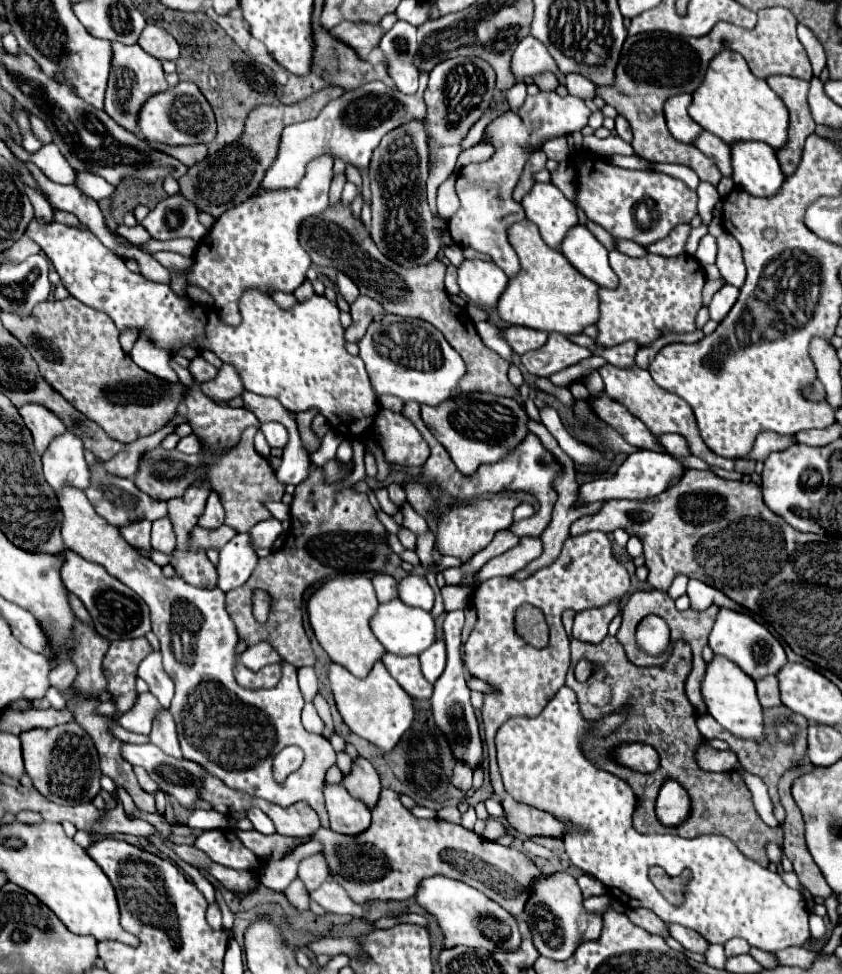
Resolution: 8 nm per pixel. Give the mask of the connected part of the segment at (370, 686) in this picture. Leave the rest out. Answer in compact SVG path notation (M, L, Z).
M381 661L375 663L375 667L371 669L371 673L365 679L357 679L345 667L331 663L329 683L331 683L331 691L335 695L335 703L337 703L337 709L343 717L345 725L359 737L363 737L369 743L373 743L375 747L379 747L383 753L389 753L401 741L403 733L411 727L411 721L415 719L413 699L387 673L387 669Z

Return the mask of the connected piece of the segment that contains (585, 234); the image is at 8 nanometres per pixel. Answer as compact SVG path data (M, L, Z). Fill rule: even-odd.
M573 227L561 243L561 253L581 275L595 281L599 287L615 289L619 285L617 275L609 267L607 249L593 237L587 227Z

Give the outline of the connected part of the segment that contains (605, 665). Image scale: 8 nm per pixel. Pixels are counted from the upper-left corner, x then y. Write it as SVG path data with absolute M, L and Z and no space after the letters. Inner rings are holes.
M607 635L599 645L571 639L571 667L575 667L581 659L593 663L593 675L585 683L579 683L571 669L565 681L577 693L581 713L589 719L597 719L623 705L629 705L629 711L631 711L631 717L619 727L617 733L609 735L607 739L599 739L599 745L591 745L591 749L585 743L585 753L595 759L593 761L595 765L599 765L601 769L609 773L619 775L633 787L637 795L637 811L633 815L633 827L639 833L647 833L647 835L663 835L663 833L675 833L681 837L699 837L699 835L711 835L711 833L725 835L739 847L739 851L745 857L757 861L763 867L769 867L765 845L767 843L777 843L779 847L783 845L781 825L767 827L761 821L761 817L757 815L753 807L751 791L745 785L739 771L733 769L733 771L723 771L723 773L711 773L711 771L699 769L695 761L695 751L699 747L699 741L703 741L703 735L697 729L697 711L685 695L685 681L693 667L691 647L685 641L675 641L673 655L663 667L637 667L629 663L621 643L611 635ZM629 741L647 743L655 747L655 751L659 751L659 757L661 757L659 771L651 775L643 775L617 763L613 759L615 747L629 743ZM661 777L675 777L677 781L681 781L681 785L685 785L685 789L693 797L693 813L683 825L673 827L673 829L663 827L657 821L655 811L653 811L657 791L661 787Z

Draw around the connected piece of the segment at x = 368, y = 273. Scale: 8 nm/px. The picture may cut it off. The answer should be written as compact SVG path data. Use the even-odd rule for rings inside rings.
M341 203L335 209L325 209L319 217L309 217L301 225L299 241L303 249L311 255L311 261L315 265L331 267L341 273L347 273L347 277L355 279L355 285L363 295L375 297L385 307L385 313L395 313L401 317L419 317L435 325L445 335L445 339L451 341L451 347L463 357L467 365L467 373L459 381L459 387L463 391L487 391L487 393L517 399L517 387L513 387L507 379L509 363L483 345L469 315L465 315L465 311L449 299L443 285L447 267L439 259L431 261L425 267L413 267L413 269L399 267L375 247L363 223L355 219L351 215L351 209Z

